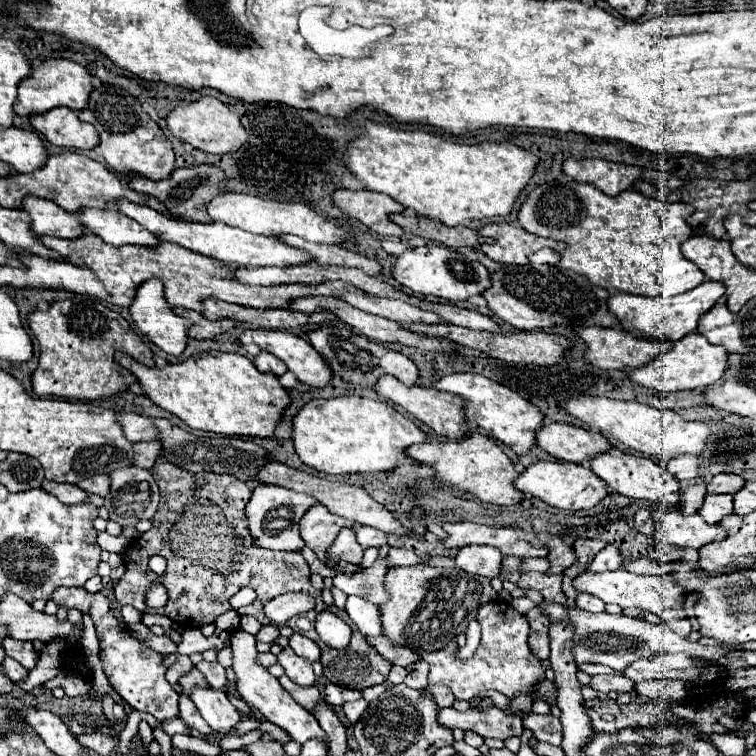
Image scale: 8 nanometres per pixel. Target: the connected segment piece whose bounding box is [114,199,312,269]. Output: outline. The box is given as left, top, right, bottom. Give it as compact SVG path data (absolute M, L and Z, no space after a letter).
M118 201L114 203L114 207L118 211L122 211L124 215L128 215L130 219L142 223L150 233L154 233L156 237L160 237L162 241L170 241L170 243L178 243L180 247L186 247L194 253L218 259L226 265L234 265L234 267L286 267L286 265L300 265L300 263L310 263L312 257L302 251L302 249L294 249L290 245L286 245L280 239L274 237L264 237L264 235L254 235L254 233L246 233L238 227L230 227L226 223L190 223L190 221L176 221L176 219L168 219L166 215L146 207L146 205L136 205L130 201Z

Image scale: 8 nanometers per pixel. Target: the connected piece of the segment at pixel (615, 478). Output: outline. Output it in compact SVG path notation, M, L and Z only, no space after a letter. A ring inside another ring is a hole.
M608 451L608 453L592 457L590 469L600 479L604 479L612 491L626 495L626 497L632 497L632 499L643 499L652 501L652 503L662 501L662 503L670 503L670 505L676 505L678 499L680 499L678 479L664 465L658 465L652 459L628 455L628 453L622 453L622 451Z

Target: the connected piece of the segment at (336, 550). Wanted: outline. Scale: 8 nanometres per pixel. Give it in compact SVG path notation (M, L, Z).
M342 529L340 535L336 537L334 545L326 551L326 557L334 563L344 561L344 563L358 565L362 559L362 553L364 553L364 549L358 545L354 529Z

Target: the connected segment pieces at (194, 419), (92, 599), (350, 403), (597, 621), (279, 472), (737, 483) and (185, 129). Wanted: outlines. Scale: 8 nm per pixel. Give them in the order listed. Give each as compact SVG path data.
M116 353L116 361L132 371L138 377L138 383L146 391L146 395L164 411L176 415L178 419L186 421L188 427L218 433L218 435L244 435L244 437L272 437L276 425L282 419L282 413L290 405L290 393L280 385L276 375L260 373L250 359L244 355L232 355L232 353L218 353L218 357L204 353L202 357L190 357L184 363L174 363L164 369L150 369L138 361L134 361L130 355Z
M58 587L50 599L56 601L56 605L66 611L78 609L80 613L88 613L92 617L96 635L100 639L98 657L102 661L104 675L108 677L108 681L116 689L116 693L124 701L128 701L128 705L132 705L138 711L154 715L158 721L178 717L178 693L172 689L172 685L164 677L166 667L162 661L166 655L156 653L150 647L146 647L144 643L140 643L138 639L134 639L130 635L128 627L118 623L118 619L114 617L114 613L110 609L110 601L102 593L88 593L82 587Z
M336 397L314 399L306 403L294 417L294 447L302 463L328 473L378 473L392 471L400 465L420 465L406 455L406 449L424 443L426 433L392 405L370 397Z
M542 603L542 609L548 613L550 623L570 621L576 631L574 639L574 659L576 663L602 663L616 671L626 669L632 661L640 657L650 657L658 651L666 651L666 633L664 625L652 625L642 619L632 619L626 615L610 615L610 613L588 613L582 609L566 609L558 603Z
M268 463L266 467L262 467L258 471L258 477L256 477L260 483L266 483L266 485L280 485L280 487L286 487L290 491L296 491L296 493L306 493L306 495L312 495L316 501L320 501L330 513L334 515L340 515L344 519L350 519L350 521L358 521L360 525L370 525L370 527L376 527L384 533L392 533L392 535L410 535L408 529L404 529L400 525L400 521L388 511L384 509L378 501L374 501L362 487L358 485L348 485L348 483L338 483L338 481L326 481L326 479L320 479L316 475L310 475L302 469L292 469L288 465L282 465L282 463Z
M720 473L716 475L710 483L706 493L730 493L734 495L736 491L740 491L744 487L744 479L740 475L732 475L732 473Z
M202 97L194 103L186 103L176 107L170 115L168 115L168 129L174 137L178 137L182 143L190 143L192 147L206 151L206 153L234 153L240 151L246 141L248 141L248 131L242 127L240 117L234 115L228 105L220 103L214 97Z

